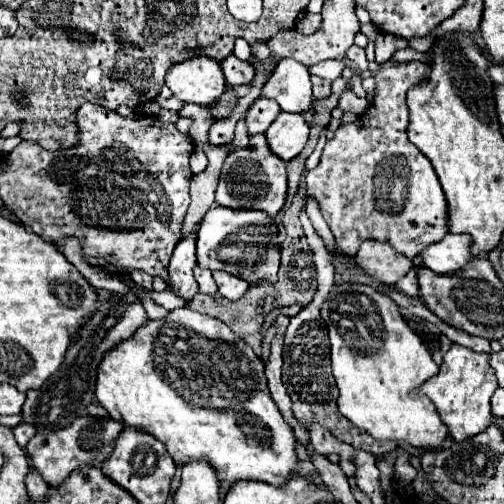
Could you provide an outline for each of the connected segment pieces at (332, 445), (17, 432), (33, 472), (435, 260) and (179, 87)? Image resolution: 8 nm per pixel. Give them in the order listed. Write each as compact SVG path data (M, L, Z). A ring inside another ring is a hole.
M312 426L312 430L308 430L308 432L310 432L310 442L318 454L322 454L322 456L338 454L340 468L346 472L346 476L354 476L354 472L356 472L356 466L352 462L354 448L350 444L344 444L338 438L334 438L332 434L328 434L328 430L324 430L324 426Z
M22 422L20 426L14 428L14 438L16 438L16 442L18 442L22 448L26 448L28 440L30 440L34 434L36 434L36 428L34 428L32 424L26 424L26 422Z
M30 468L28 476L26 476L26 490L32 498L42 498L48 490L48 484L42 480L42 476L38 474L36 468Z
M446 234L440 242L434 242L432 246L428 246L420 252L420 264L434 270L434 272L456 272L472 260L470 246L472 246L472 242L466 234Z
M198 56L174 64L166 74L166 86L184 102L210 106L226 90L226 80L216 60Z

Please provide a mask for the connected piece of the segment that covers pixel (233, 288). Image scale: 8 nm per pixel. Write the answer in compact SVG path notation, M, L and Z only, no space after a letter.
M214 272L214 280L218 284L218 292L228 298L228 300L240 300L244 296L244 292L248 290L248 282L244 282L242 278L236 278L232 274L226 272Z

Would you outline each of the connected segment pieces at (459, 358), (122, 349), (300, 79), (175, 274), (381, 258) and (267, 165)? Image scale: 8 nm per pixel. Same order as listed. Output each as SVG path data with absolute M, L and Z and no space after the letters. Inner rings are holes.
M454 344L444 354L440 372L422 386L422 392L436 404L442 422L448 426L448 436L454 442L464 442L466 438L484 432L492 424L490 396L496 388L498 382L496 374L492 374L492 366L488 364L488 354L478 354L470 348Z
M180 308L168 312L162 320L150 320L140 326L132 338L104 354L98 366L94 394L114 420L156 436L176 462L184 464L200 456L206 458L214 466L220 482L260 480L282 486L294 476L298 464L294 452L296 436L270 398L264 362L218 318Z
M282 58L276 70L270 74L262 96L276 100L284 112L308 112L312 106L312 86L308 68L292 58Z
M196 232L182 238L172 254L168 272L170 272L170 290L182 296L184 300L192 300L198 294L196 280L192 276L192 268L196 266Z
M366 240L358 254L356 254L356 262L360 268L364 268L366 274L370 274L372 278L394 286L402 276L408 274L408 270L414 266L414 260L392 250L388 244L384 242L376 242L376 240Z
M256 134L250 138L248 148L236 150L226 158L216 190L216 202L220 206L234 210L264 210L268 216L276 216L286 202L286 192L288 192L286 164L280 162L280 158L272 154L272 150L268 150L264 134Z

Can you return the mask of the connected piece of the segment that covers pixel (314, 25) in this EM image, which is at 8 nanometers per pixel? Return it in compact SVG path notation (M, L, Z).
M310 12L304 14L296 24L296 30L302 34L314 34L318 28L320 28L320 14L310 14Z

